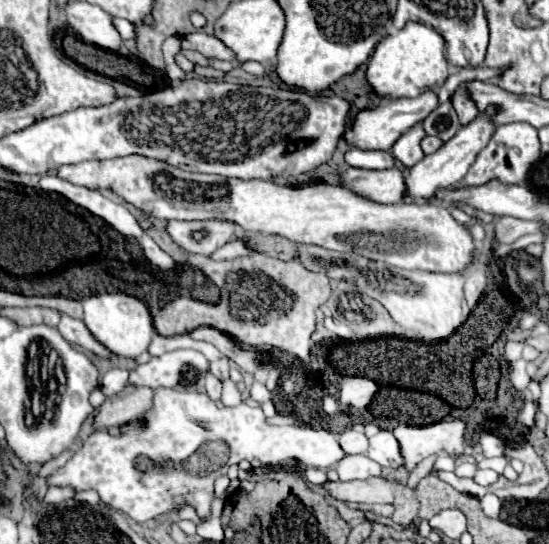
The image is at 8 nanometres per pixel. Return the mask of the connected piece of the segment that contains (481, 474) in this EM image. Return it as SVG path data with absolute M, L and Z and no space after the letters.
M490 468L478 470L476 476L474 476L474 480L476 480L478 484L482 484L482 486L490 486L490 484L494 484L498 478L500 478L500 474L494 472L494 470L490 470Z

